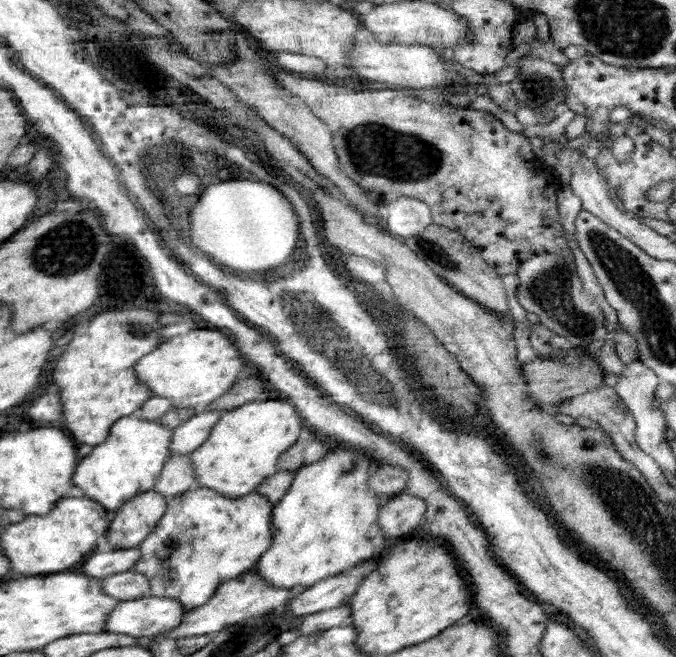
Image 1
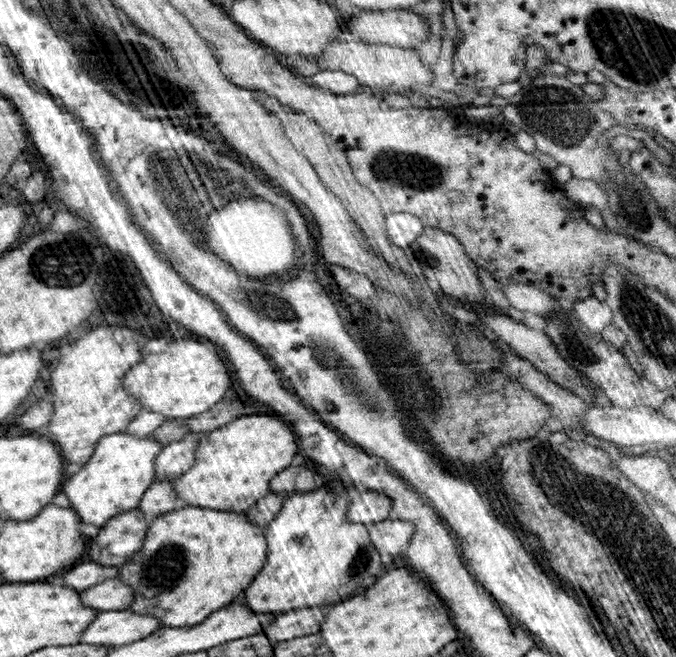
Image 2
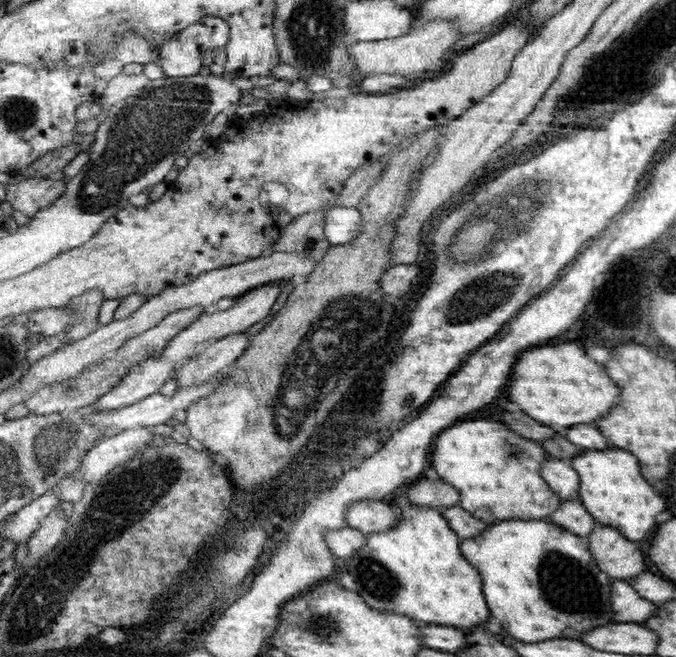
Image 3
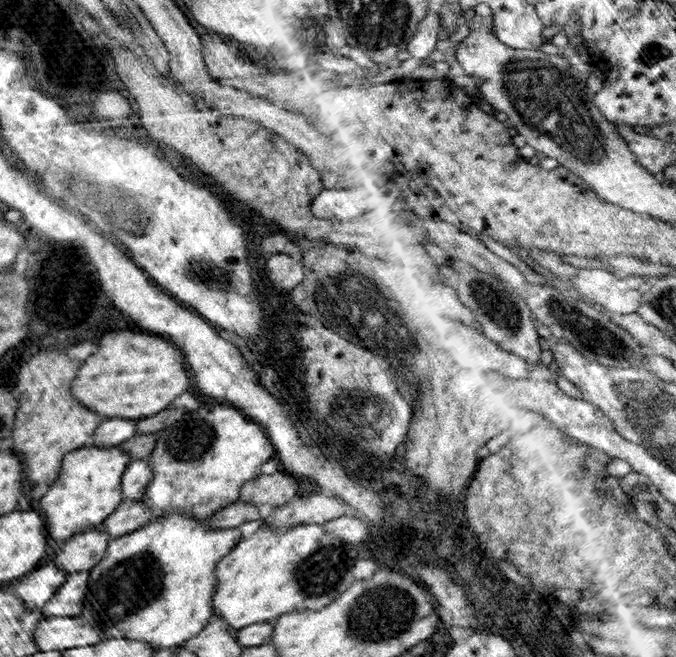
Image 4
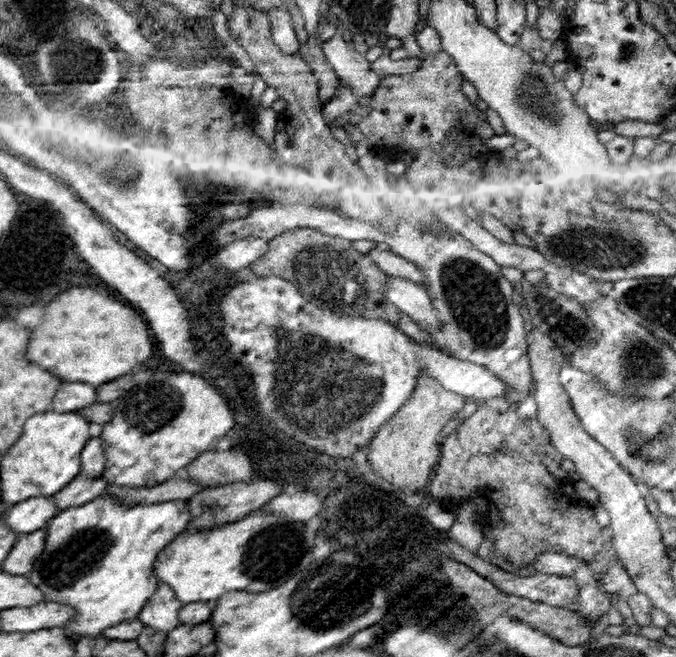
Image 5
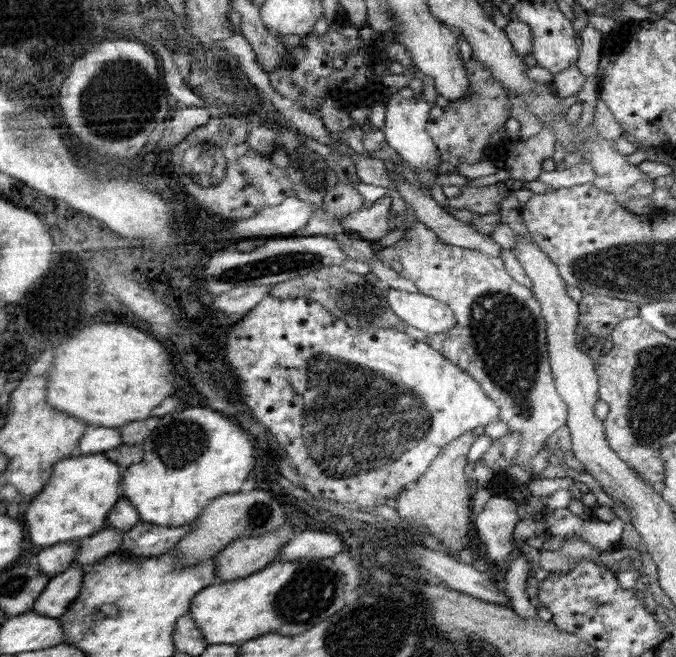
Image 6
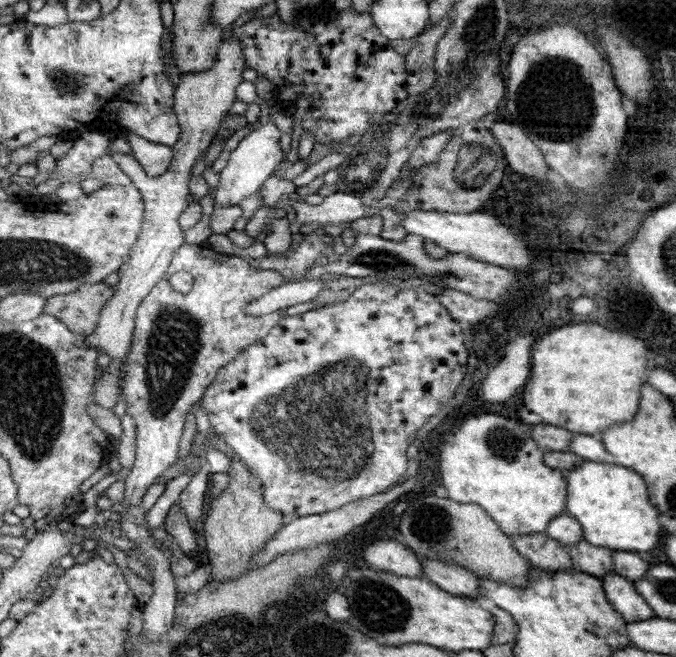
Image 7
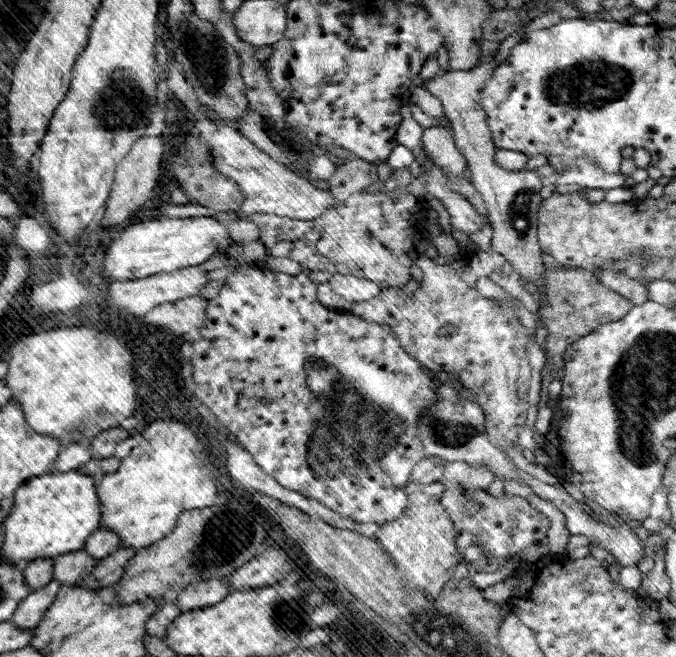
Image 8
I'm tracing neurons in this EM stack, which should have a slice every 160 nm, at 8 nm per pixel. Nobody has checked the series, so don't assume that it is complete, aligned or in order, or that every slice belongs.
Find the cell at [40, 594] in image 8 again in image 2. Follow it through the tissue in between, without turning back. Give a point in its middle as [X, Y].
[113, 594]

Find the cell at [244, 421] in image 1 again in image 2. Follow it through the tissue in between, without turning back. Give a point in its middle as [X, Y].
[233, 471]

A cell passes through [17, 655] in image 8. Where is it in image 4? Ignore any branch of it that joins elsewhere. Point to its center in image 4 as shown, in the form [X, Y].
[113, 653]

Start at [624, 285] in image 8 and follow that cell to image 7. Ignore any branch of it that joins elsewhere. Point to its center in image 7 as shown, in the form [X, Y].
[24, 307]

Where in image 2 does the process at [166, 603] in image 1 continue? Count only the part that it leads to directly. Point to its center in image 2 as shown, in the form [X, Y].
[121, 629]

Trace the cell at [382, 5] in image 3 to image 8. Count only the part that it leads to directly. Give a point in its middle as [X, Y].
[262, 21]

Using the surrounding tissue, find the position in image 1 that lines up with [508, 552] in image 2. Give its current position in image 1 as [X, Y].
[507, 533]

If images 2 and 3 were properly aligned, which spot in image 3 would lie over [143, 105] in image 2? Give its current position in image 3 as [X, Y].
[588, 111]

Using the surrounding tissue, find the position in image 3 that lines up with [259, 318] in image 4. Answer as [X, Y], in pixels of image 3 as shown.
[447, 334]

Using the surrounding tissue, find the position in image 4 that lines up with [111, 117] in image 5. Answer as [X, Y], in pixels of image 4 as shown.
[136, 155]

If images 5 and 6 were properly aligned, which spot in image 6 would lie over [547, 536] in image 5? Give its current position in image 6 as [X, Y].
[587, 563]

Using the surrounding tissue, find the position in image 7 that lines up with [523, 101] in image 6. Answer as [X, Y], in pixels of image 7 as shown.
[152, 101]

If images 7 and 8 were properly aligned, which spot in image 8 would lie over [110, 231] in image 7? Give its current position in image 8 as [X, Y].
[565, 231]

